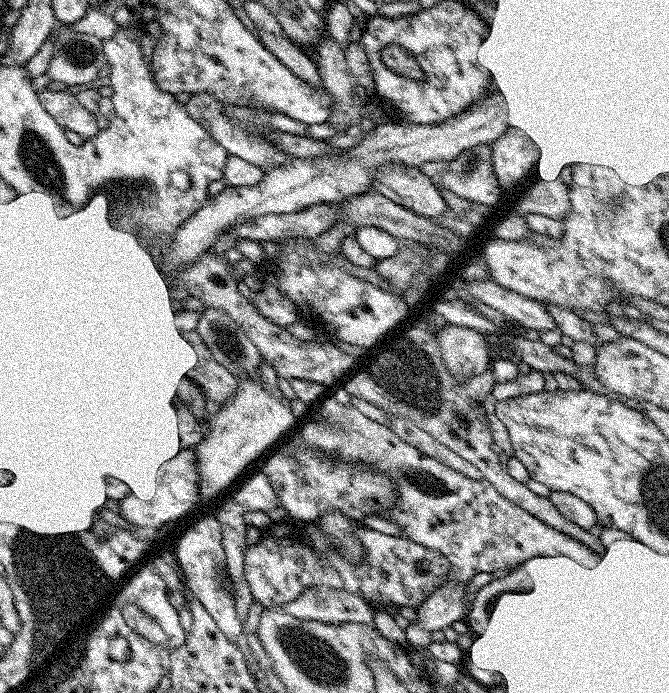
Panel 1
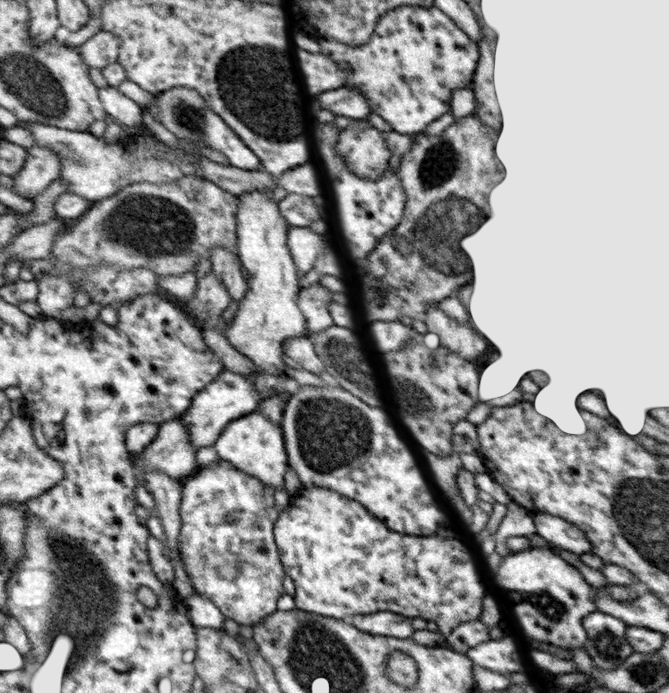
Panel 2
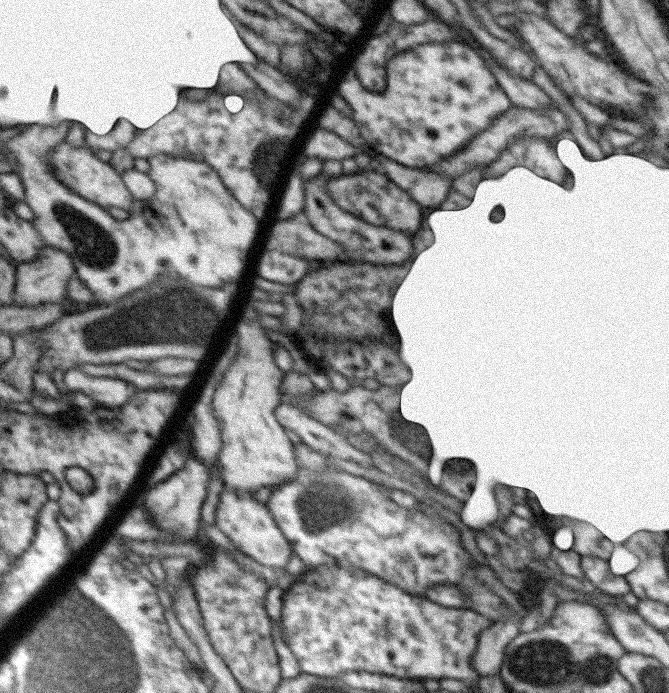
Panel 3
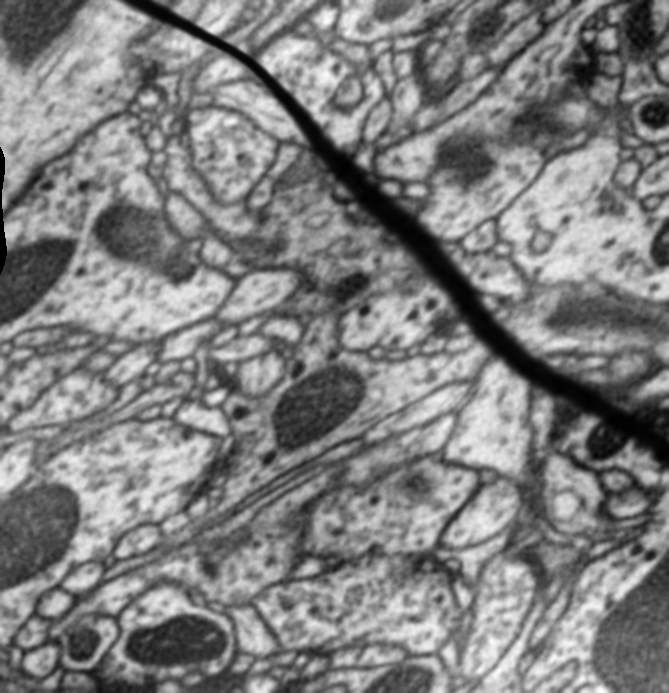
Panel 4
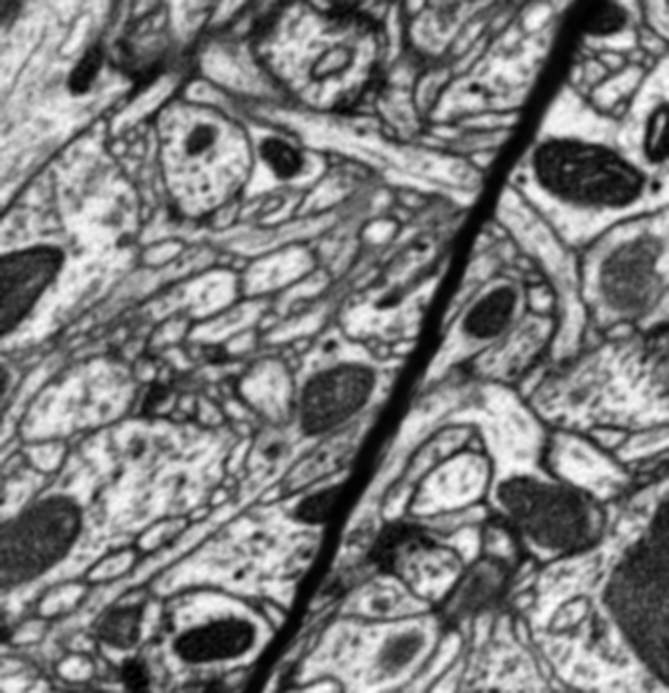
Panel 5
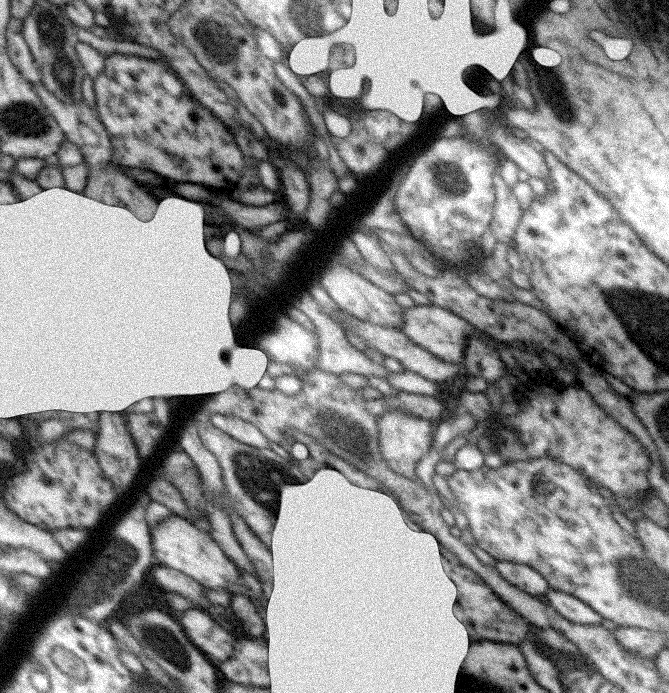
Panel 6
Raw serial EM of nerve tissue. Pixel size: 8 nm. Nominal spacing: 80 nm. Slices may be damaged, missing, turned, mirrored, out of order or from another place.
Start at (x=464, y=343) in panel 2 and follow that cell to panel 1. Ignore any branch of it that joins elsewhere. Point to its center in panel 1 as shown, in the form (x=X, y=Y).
(x=465, y=352)

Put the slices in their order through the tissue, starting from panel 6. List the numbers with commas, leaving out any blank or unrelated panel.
6, 5, 1, 4, 3, 2

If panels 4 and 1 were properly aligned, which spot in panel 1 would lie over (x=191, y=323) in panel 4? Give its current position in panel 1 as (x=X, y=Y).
(x=535, y=297)

